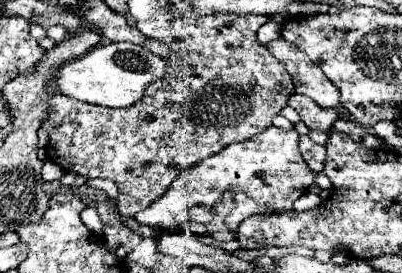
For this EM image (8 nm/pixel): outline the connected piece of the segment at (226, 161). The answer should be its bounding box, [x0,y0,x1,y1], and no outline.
[134,126,314,236]

